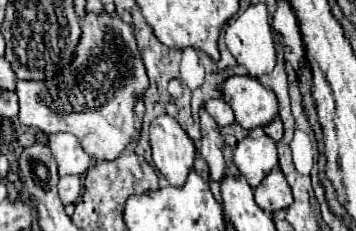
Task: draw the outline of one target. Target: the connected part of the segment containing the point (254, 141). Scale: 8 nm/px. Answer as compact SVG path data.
M249 134L235 146L235 166L257 188L259 182L277 166L277 148L267 134Z

